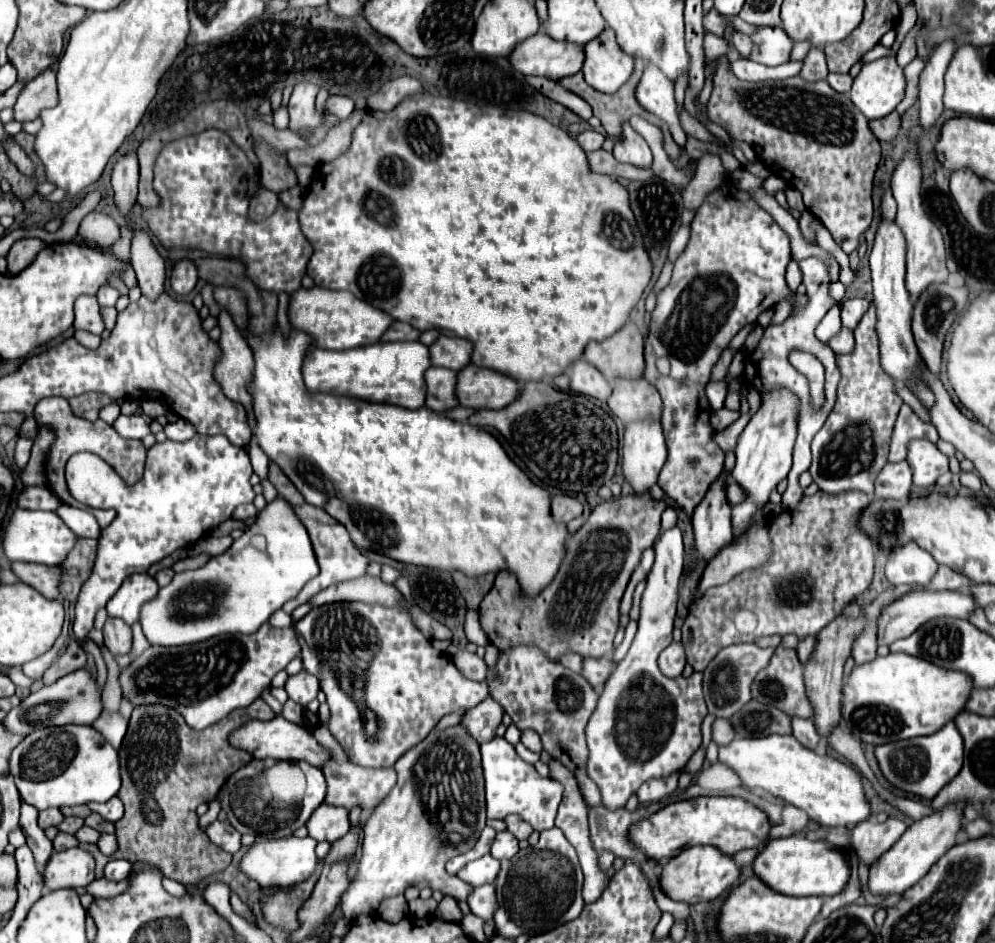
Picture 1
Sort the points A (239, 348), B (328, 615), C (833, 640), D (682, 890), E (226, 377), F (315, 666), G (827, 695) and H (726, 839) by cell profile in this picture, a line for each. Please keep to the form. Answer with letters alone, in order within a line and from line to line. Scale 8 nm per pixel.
A E
B F
C G
D
H

